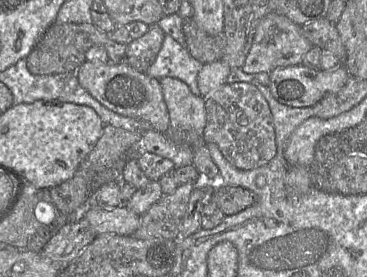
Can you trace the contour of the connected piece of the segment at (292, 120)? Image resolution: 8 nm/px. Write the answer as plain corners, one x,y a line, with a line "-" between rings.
253,79
250,84
260,91
268,103
275,133
275,156
284,154
286,143
294,129
309,117
314,116
313,106
301,108
287,106
278,102
270,93
268,87
256,79

